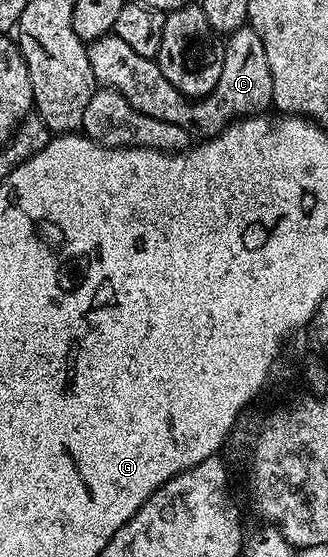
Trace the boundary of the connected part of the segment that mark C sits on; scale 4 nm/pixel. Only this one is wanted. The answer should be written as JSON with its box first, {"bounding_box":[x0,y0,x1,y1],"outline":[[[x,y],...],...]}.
{"bounding_box":[87,25,273,137],"outline":[[[249,25],[226,36],[221,81],[217,81],[217,85],[204,99],[194,101],[165,81],[155,59],[146,59],[133,53],[133,49],[129,49],[129,45],[125,45],[125,41],[121,41],[121,37],[114,33],[103,35],[90,44],[87,56],[96,80],[104,88],[119,91],[121,97],[133,105],[133,109],[149,117],[157,117],[157,121],[181,125],[181,129],[189,133],[195,134],[196,131],[199,137],[217,135],[227,128],[228,123],[266,112],[272,106],[273,77],[269,73],[269,57],[265,57],[265,45],[261,45],[261,37],[257,37]]]}

